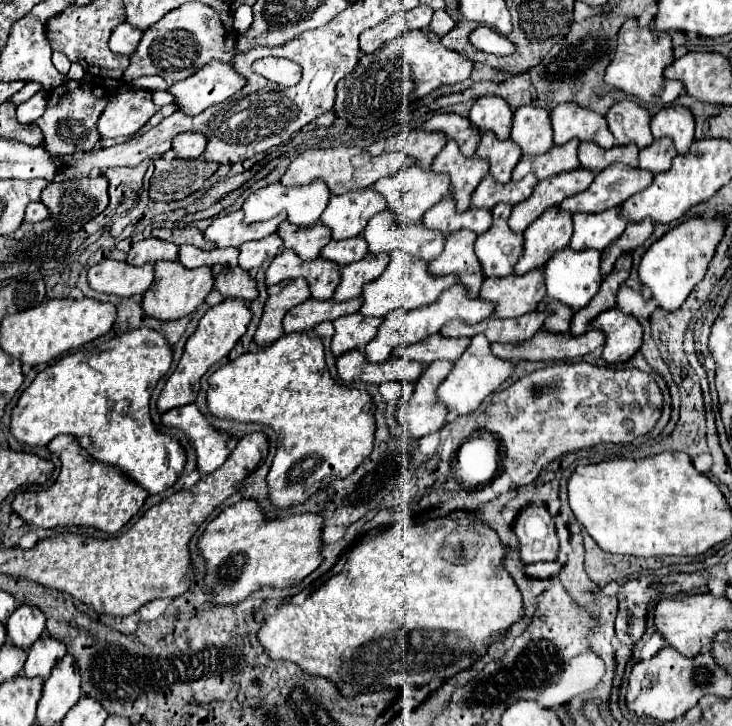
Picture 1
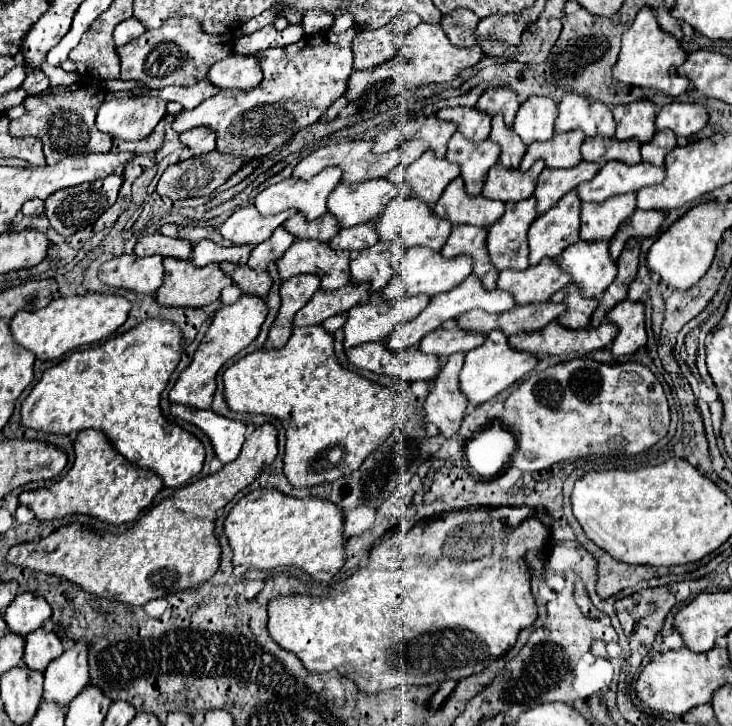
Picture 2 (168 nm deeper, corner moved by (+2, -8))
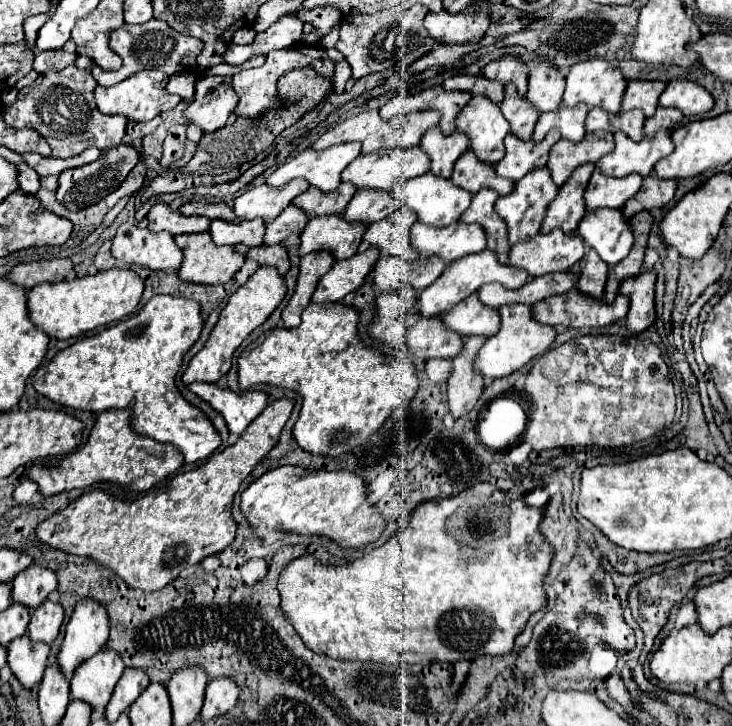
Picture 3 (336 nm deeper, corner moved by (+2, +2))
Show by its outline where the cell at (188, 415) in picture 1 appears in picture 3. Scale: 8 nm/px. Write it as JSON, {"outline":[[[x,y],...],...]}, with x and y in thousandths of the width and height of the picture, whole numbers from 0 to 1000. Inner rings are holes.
{"outline":[[[262,528],[257,530],[270,547],[284,552],[306,577],[314,596],[328,599],[363,561],[366,541],[361,539],[333,539],[320,541],[317,536],[301,536],[295,528]]]}

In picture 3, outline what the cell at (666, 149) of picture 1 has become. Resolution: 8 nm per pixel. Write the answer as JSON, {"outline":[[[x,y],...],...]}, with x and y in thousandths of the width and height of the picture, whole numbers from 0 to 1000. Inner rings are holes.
{"outline":[[[899,145],[896,156],[891,161],[883,164],[880,169],[880,186],[883,189],[893,189],[893,183],[899,178],[913,178],[913,180],[921,180],[921,172],[932,167],[932,153],[929,150],[921,150],[921,147],[904,147]]]}

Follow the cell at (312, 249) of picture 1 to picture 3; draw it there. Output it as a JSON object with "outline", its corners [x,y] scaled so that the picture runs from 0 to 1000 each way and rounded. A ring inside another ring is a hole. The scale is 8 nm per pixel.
{"outline":[[[467,249],[464,258],[454,266],[440,266],[434,258],[421,258],[421,263],[410,266],[410,271],[404,271],[399,280],[415,288],[423,299],[454,296],[454,293],[470,293],[484,266],[486,266],[486,258],[478,249]]]}

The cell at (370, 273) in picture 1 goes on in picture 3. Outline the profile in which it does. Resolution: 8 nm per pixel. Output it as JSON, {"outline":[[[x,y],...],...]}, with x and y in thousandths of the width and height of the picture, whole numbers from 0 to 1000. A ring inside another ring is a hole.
{"outline":[[[549,282],[544,291],[530,296],[525,304],[503,310],[497,332],[516,340],[525,351],[544,351],[555,360],[571,357],[571,346],[563,340],[560,315],[568,307],[568,293]]]}

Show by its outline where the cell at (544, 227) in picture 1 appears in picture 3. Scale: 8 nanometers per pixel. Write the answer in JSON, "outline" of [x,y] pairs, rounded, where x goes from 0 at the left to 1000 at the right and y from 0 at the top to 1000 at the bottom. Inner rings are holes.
{"outline":[[[803,225],[803,227],[792,227],[792,233],[781,238],[781,244],[765,258],[760,274],[751,280],[738,318],[754,318],[757,313],[762,313],[770,321],[781,321],[790,313],[792,302],[801,293],[798,260],[806,249],[809,236],[811,227]]]}

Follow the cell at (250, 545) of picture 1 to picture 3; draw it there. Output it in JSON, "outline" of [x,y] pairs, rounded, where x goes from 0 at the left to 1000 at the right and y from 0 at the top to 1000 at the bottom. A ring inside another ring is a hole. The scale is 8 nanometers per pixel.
{"outline":[[[388,640],[363,649],[331,679],[331,707],[350,729],[352,740],[369,731],[434,734],[462,745],[470,753],[495,753],[514,745],[525,726],[525,709],[503,690],[503,674],[495,654],[484,649],[429,649],[407,640]]]}

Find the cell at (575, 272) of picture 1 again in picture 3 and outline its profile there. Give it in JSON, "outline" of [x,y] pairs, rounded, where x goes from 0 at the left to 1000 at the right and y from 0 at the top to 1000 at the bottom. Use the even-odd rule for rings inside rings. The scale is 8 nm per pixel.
{"outline":[[[850,288],[803,291],[790,310],[790,321],[798,326],[798,335],[831,365],[850,360],[866,335],[863,310],[852,299]]]}

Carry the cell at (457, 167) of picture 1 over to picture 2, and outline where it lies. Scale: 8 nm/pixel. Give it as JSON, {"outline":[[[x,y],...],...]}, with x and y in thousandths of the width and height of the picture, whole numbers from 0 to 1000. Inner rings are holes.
{"outline":[[[620,183],[617,191],[612,194],[612,208],[609,219],[615,225],[623,225],[628,230],[628,241],[634,247],[634,260],[642,271],[656,269],[658,255],[661,255],[661,241],[672,227],[680,225],[683,216],[683,202],[675,197],[639,197],[628,183]]]}

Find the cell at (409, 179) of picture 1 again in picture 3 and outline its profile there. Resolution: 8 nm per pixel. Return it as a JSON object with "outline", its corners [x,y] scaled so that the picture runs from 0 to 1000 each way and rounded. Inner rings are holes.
{"outline":[[[598,172],[585,178],[574,194],[574,202],[587,213],[590,219],[590,238],[598,238],[601,244],[615,244],[623,219],[642,202],[642,191],[634,183],[620,180],[617,186],[607,186]]]}

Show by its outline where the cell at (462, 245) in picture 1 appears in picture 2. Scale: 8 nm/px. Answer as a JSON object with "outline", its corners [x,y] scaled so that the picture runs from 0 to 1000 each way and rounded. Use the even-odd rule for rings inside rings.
{"outline":[[[620,313],[609,337],[604,340],[604,354],[617,357],[626,351],[639,351],[645,357],[645,376],[658,387],[664,401],[678,395],[678,373],[672,373],[672,362],[667,362],[667,348],[661,346],[664,315],[656,313]]]}

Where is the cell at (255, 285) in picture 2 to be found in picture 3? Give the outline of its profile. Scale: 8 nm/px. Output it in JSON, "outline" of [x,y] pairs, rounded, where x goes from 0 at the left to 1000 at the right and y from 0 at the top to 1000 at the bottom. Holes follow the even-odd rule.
{"outline":[[[355,337],[355,340],[344,340],[336,354],[352,360],[355,365],[377,365],[385,379],[391,379],[391,373],[396,371],[393,343],[388,337]]]}

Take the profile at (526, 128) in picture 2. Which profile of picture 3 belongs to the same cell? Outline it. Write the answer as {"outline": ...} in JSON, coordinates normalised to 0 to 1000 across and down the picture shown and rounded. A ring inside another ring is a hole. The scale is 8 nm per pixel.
{"outline":[[[735,84],[724,98],[721,117],[721,139],[735,147],[735,153],[754,153],[768,142],[770,128],[770,106],[762,92],[751,84]]]}

